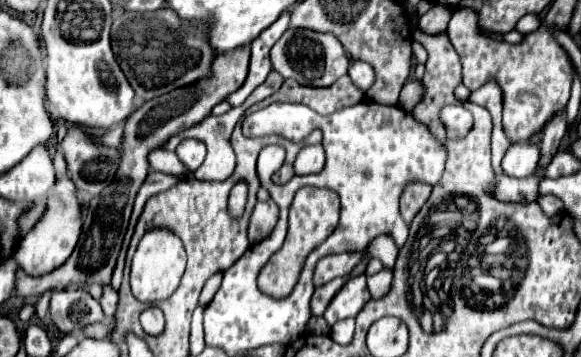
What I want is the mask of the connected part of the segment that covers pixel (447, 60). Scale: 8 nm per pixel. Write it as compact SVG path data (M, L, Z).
M416 27L412 35L414 35L414 39L416 39L418 43L422 43L424 49L428 51L426 73L424 73L424 79L422 79L426 93L424 93L424 99L414 107L412 113L414 113L414 117L416 117L418 121L426 123L426 125L430 127L430 131L432 131L438 139L444 141L444 139L446 139L446 137L444 137L446 133L444 133L444 123L440 123L440 111L442 111L442 107L446 107L446 105L458 103L458 99L454 97L454 89L456 89L458 83L462 83L460 59L458 59L458 55L456 55L456 51L454 51L454 47L452 47L452 43L450 43L446 31L440 33L440 35L428 35L428 33L420 33L420 29Z

